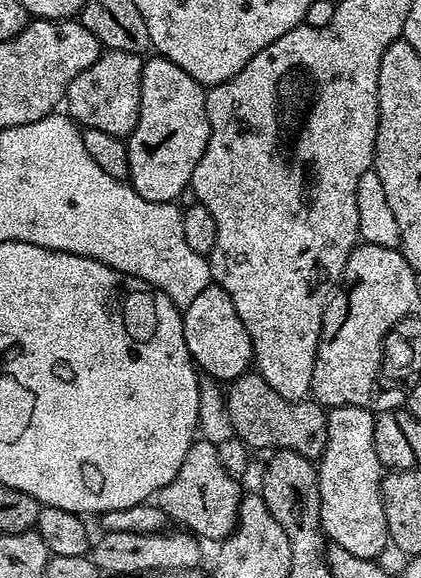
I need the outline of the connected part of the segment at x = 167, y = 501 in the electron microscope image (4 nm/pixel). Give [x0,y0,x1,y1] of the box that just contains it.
[153,440,244,539]

